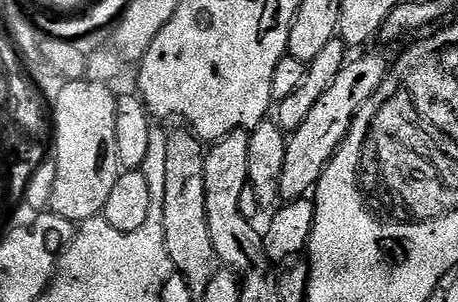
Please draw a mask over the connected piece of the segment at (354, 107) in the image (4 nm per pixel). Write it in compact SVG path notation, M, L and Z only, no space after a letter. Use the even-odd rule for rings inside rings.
M366 54L355 62L354 59L347 61L340 76L336 76L332 88L328 88L328 92L320 96L316 108L308 112L304 124L300 124L300 128L289 135L284 156L284 172L280 176L280 195L286 202L307 197L317 187L320 176L334 157L338 145L348 136L354 117L380 88L386 78L387 69L388 62L378 54Z

